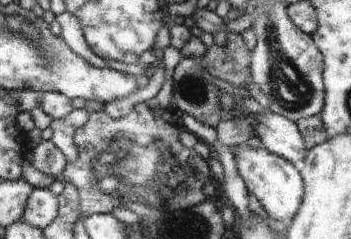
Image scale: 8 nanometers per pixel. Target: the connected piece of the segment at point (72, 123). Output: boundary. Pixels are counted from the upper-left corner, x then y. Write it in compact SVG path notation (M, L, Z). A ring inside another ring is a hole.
M78 109L66 118L55 119L52 122L51 128L55 133L53 140L55 140L57 147L59 146L59 148L67 154L70 163L80 158L80 151L75 143L75 132L77 132L77 129L81 126L88 124L91 116L87 110Z

